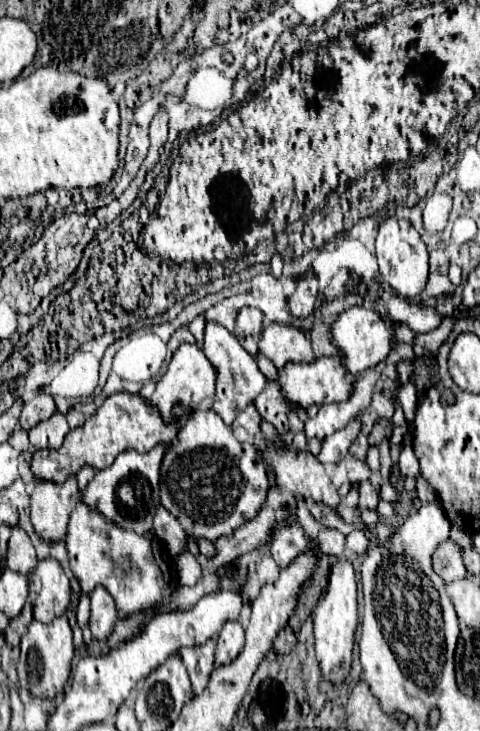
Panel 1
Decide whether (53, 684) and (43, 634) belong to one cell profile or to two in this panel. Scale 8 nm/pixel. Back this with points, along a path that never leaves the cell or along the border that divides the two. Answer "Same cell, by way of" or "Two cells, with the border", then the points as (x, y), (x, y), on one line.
Same cell, by way of (47, 659)

